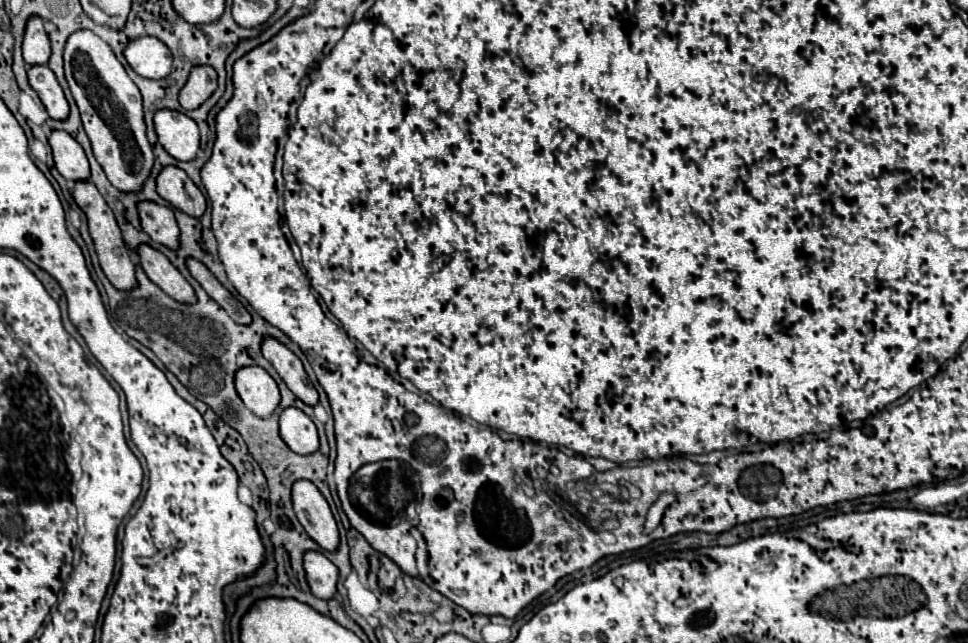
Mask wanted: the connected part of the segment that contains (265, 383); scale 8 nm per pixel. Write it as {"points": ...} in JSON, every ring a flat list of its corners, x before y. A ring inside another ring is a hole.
{"points":[[260,366,240,368,236,376,236,390,242,402,258,416,270,418,280,404,280,392,274,378]]}

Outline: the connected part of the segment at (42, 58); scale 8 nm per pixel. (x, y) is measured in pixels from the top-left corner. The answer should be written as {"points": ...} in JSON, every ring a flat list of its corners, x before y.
{"points":[[38,16,30,18,26,26,22,54,28,66,44,66,50,60,50,38]]}

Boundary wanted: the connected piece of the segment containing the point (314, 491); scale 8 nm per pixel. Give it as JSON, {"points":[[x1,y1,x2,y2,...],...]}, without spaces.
{"points":[[298,480,292,488,292,502,296,516,306,528,308,536,324,550,336,552,340,544,340,532,322,492,312,482]]}

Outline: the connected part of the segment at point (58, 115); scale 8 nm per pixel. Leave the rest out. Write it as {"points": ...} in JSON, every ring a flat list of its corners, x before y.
{"points":[[48,66,46,68,28,68,28,78,30,78,30,86,40,96,48,116,54,120,66,120,70,114,70,106,68,106,68,100,62,92,54,72]]}

